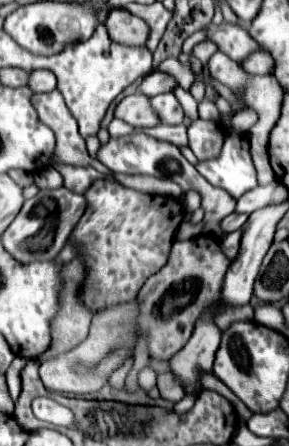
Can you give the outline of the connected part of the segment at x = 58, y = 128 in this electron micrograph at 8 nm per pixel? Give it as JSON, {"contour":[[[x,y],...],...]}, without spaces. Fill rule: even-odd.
{"contour":[[[52,90],[48,94],[34,94],[30,100],[38,112],[38,118],[56,134],[56,152],[50,160],[50,166],[92,166],[98,172],[108,174],[108,170],[88,154],[86,142],[78,132],[78,124],[66,108],[64,98],[58,90]]]}

